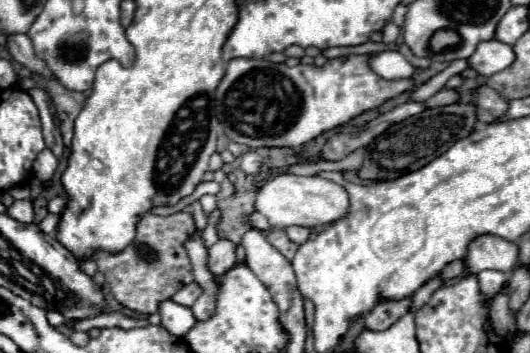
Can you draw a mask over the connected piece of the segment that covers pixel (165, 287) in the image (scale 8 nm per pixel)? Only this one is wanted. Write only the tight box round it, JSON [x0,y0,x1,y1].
[94,213,194,315]

